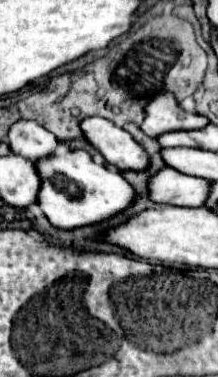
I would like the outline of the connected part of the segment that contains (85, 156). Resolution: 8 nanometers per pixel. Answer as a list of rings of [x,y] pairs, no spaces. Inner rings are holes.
[[[70,150],[66,154],[52,154],[36,162],[38,176],[42,178],[42,192],[38,192],[38,206],[56,228],[72,230],[88,224],[108,220],[134,202],[134,188],[120,172],[96,164],[88,152]]]

